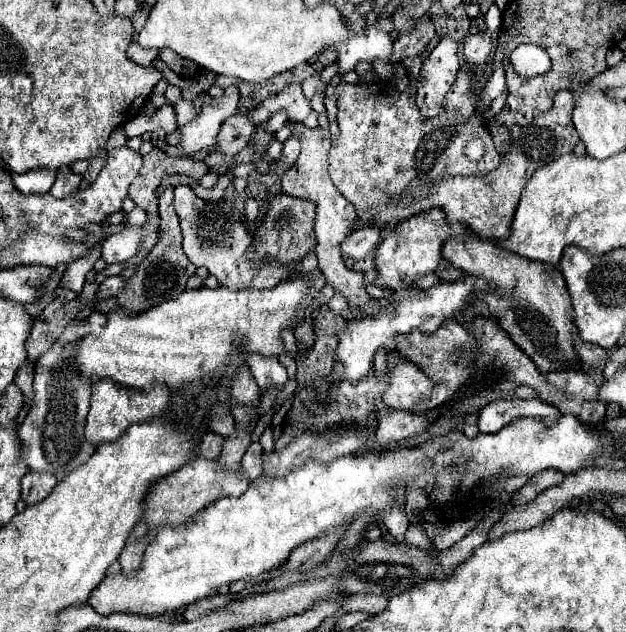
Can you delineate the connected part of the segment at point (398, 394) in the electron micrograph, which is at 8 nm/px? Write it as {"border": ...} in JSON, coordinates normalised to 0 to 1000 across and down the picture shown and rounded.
{"border":[[[653,570],[634,576],[621,589],[621,611],[612,623],[612,639],[628,649],[653,649],[692,620],[692,604]]]}

